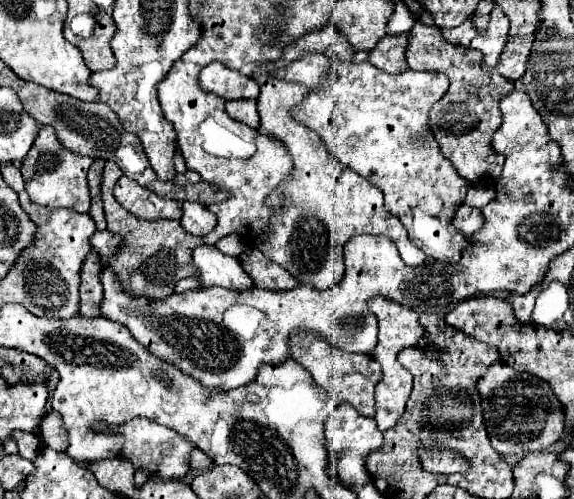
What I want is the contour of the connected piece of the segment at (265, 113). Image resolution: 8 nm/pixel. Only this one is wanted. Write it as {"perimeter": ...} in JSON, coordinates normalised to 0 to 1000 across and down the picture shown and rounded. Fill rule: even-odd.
{"perimeter":[[[575,38],[575,50],[564,50],[561,58],[551,58],[533,74],[519,74],[519,82],[498,90],[491,122],[449,126],[446,138],[439,142],[439,158],[446,158],[446,166],[453,170],[449,226],[456,246],[449,263],[488,279],[512,319],[505,363],[498,363],[498,371],[491,371],[484,387],[470,387],[470,403],[463,403],[481,427],[470,435],[470,455],[463,459],[463,467],[453,467],[446,475],[446,495],[470,523],[491,531],[512,555],[519,555],[523,567],[540,567],[551,579],[575,579],[578,571],[596,563],[599,555],[596,495],[613,471],[679,475],[690,487],[704,527],[728,535],[740,525],[744,511],[711,479],[707,459],[693,443],[693,435],[672,427],[666,383],[645,371],[645,363],[638,363],[613,339],[599,335],[592,323],[582,323],[568,291],[561,291],[554,267],[509,238],[505,230],[509,214],[526,206],[526,194],[533,194],[537,178],[519,166],[470,154],[470,138],[498,134],[509,122],[519,122],[526,106],[551,106],[551,102],[564,102],[571,114],[603,122],[610,122],[613,110],[620,106],[620,98],[610,98],[603,74],[596,74],[596,66],[582,58],[582,42]],[[495,395],[505,407],[502,415],[495,415]]]}

